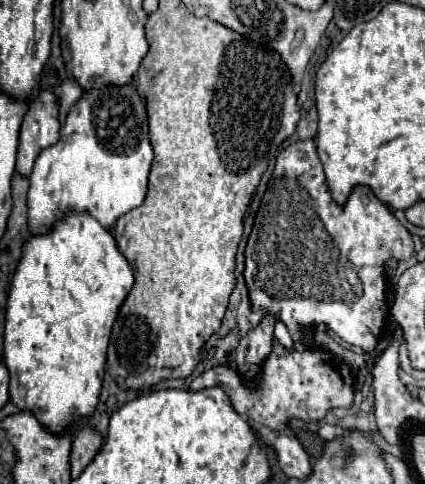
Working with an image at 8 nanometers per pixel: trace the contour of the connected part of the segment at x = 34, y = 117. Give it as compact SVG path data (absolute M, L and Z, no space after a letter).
M40 92L36 100L30 104L28 114L24 116L20 130L20 146L18 146L18 162L16 172L20 176L30 176L34 160L42 148L58 142L58 104L52 92Z

